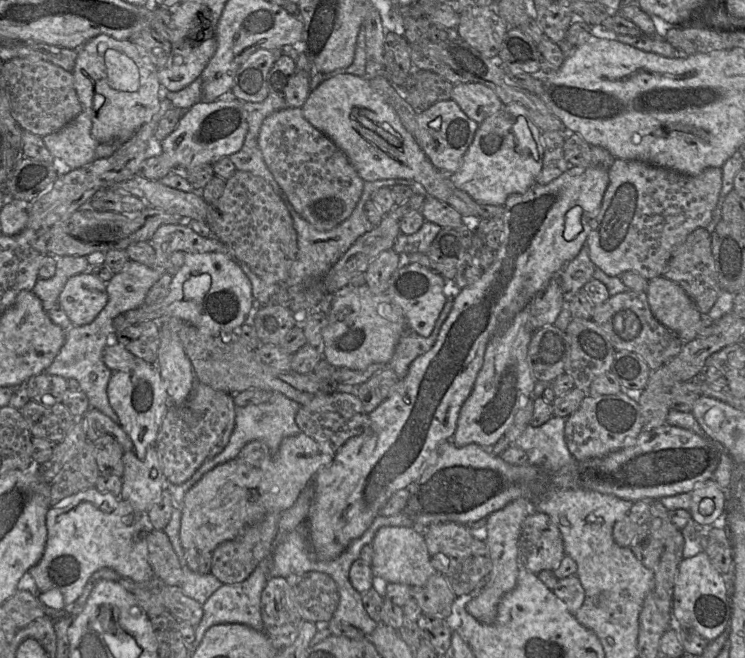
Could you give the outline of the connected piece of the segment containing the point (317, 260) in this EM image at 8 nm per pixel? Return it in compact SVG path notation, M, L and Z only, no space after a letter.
M403 178L376 180L372 182L364 181L362 194L351 215L345 221L328 231L317 230L298 215L286 201L286 206L297 234L298 245L296 259L290 268L288 278L284 283L290 295L289 308L294 313L299 310L311 311L317 307L320 300L326 294L324 279L330 269L349 250L358 238L374 228L364 214L364 204L371 199L372 195L378 189L383 187L391 188L394 185L408 185L416 190L419 189L416 182Z

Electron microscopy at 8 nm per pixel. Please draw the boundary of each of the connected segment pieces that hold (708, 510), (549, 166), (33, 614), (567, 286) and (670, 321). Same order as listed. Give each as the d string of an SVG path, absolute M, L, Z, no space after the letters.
M709 479L691 492L689 513L697 525L710 525L726 512L726 490Z
M542 132L544 157L542 169L535 180L537 184L544 185L550 183L571 167L564 155L563 147L565 140L565 132Z
M17 590L14 596L8 599L3 606L7 617L15 622L18 629L27 627L45 616L43 606L29 591Z
M585 244L577 256L560 272L563 299L568 303L586 283L593 279L596 266L590 259L590 251Z
M663 276L648 280L646 295L655 318L684 342L698 337L702 314L676 282Z

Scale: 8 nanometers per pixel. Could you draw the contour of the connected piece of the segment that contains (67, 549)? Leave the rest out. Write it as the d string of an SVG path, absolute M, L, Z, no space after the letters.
M96 488L80 491L49 509L46 529L43 555L28 571L36 586L36 593L56 590L63 596L64 608L69 607L81 596L95 572L110 568L124 579L161 587L164 604L176 620L193 627L200 623L203 605L184 595L180 587L166 586L156 577L148 557L147 536L153 529L147 515L121 497L101 493Z

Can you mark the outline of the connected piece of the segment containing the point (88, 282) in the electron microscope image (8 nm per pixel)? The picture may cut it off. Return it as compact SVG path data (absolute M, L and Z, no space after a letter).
M90 273L70 277L58 299L73 326L90 324L108 301L107 283Z

